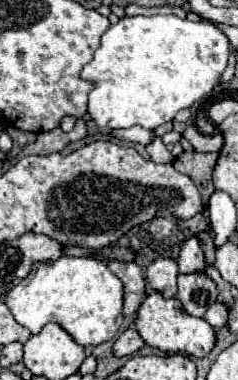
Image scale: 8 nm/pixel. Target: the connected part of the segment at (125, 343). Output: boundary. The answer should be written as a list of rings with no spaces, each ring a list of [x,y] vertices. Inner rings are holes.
[[[128,328],[128,330],[122,332],[122,334],[118,336],[118,340],[114,342],[112,354],[114,354],[116,358],[130,356],[130,354],[138,352],[142,346],[144,346],[144,340],[138,336],[138,332],[136,332],[134,328]]]

